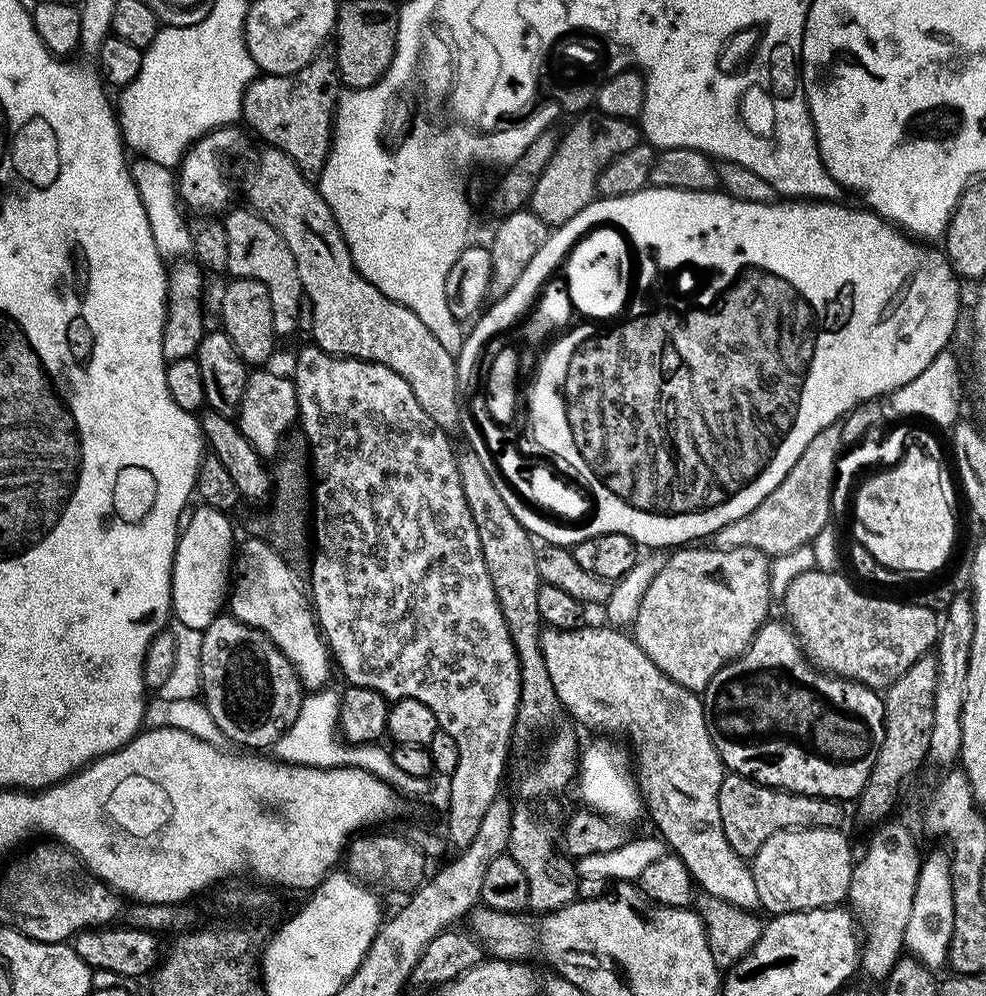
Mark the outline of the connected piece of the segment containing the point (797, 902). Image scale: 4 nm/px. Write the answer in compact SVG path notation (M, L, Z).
M791 828L766 838L766 842L762 842L762 850L758 850L750 860L759 907L764 907L768 914L779 914L804 912L808 908L831 908L847 901L854 855L842 833L840 828Z

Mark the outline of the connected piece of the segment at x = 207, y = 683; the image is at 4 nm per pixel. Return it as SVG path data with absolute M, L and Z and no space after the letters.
M221 614L210 622L203 631L201 689L204 705L210 710L210 718L218 726L221 737L225 741L233 740L241 744L244 750L271 749L286 734L286 730L298 718L298 710L302 706L306 689L301 684L294 666L274 646L272 639L257 628L238 622L230 614Z

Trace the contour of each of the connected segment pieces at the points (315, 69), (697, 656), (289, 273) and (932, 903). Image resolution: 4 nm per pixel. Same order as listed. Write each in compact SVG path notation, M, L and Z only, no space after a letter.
M317 54L302 70L289 76L257 75L251 87L245 90L241 102L243 123L248 123L265 141L265 145L280 148L298 166L306 179L319 181L326 166L328 151L332 145L332 122L336 119L336 101L342 91L340 73L336 70L335 59L331 55Z
M704 546L677 547L673 556L661 563L654 582L642 594L634 625L635 642L642 646L650 662L695 693L703 690L724 664L738 659L748 649L756 632L769 619L768 607L772 604L772 568L766 553L753 548L700 547Z
M233 207L222 220L229 258L227 271L233 277L242 280L262 282L262 286L270 290L270 310L274 314L274 330L277 337L284 338L299 329L298 306L302 306L306 298L302 278L298 278L298 262L294 262L290 246L286 246L282 234L278 234L274 226L270 226L270 222L266 222L266 218L252 211L251 207L243 207Z
M947 851L932 852L920 862L918 886L914 888L914 906L906 921L904 946L909 957L915 957L926 968L938 970L948 963L948 947L954 934L954 886L952 885L952 858Z

